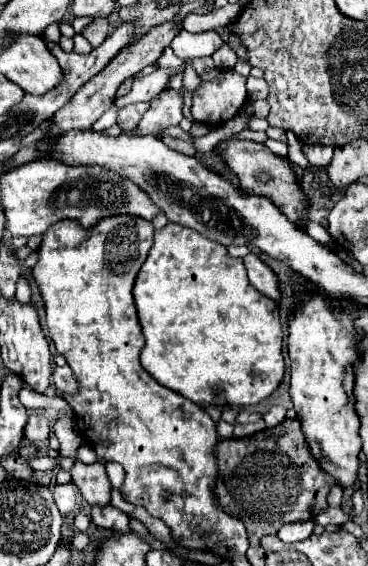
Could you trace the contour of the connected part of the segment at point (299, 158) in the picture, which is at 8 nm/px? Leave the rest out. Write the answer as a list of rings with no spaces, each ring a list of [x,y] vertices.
[[[287,130],[286,137],[287,142],[289,142],[289,160],[295,162],[301,168],[311,168],[309,162],[307,162],[307,158],[305,158],[305,154],[301,152],[301,142],[299,142],[299,138],[297,138],[295,132]]]

